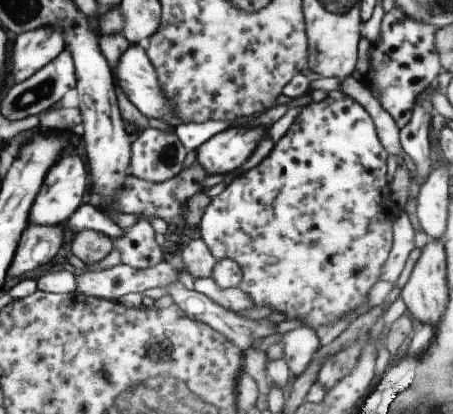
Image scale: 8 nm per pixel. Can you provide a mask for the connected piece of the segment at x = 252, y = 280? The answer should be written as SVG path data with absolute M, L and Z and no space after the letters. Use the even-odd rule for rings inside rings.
M333 90L319 103L312 103L304 106L293 124L289 127L285 136L274 143L273 150L253 169L249 169L247 173L235 177L219 195L212 197L211 203L205 209L205 213L199 221L199 233L201 239L205 241L211 253L217 258L229 258L238 263L242 269L242 280L238 285L251 299L257 307L267 305L272 310L285 313L287 320L300 319L307 326L317 330L321 325L333 323L351 310L357 309L360 305L367 301L367 294L370 287L380 279L381 268L392 248L393 243L393 222L394 218L388 214L383 206L382 191L377 187L377 179L385 181L385 164L387 166L388 153L381 145L381 141L377 137L376 127L371 116L355 99L351 99L349 95L345 95L342 91ZM371 231L371 241L373 241L373 253L369 253L369 257L357 257L355 253L365 251L363 247L349 247L349 243L355 237L361 237L365 233Z

